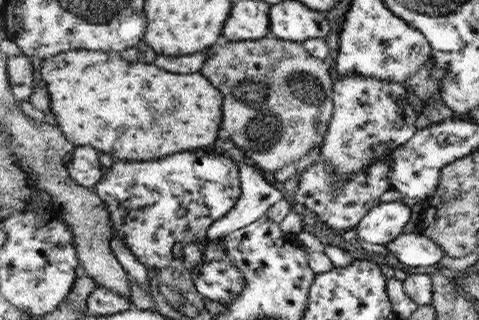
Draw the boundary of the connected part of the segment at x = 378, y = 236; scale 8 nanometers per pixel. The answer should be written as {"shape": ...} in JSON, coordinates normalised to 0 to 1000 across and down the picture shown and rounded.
{"shape":[[[839,628],[800,631],[772,653],[739,719],[760,756],[806,766],[837,738],[856,672],[858,650]]]}

